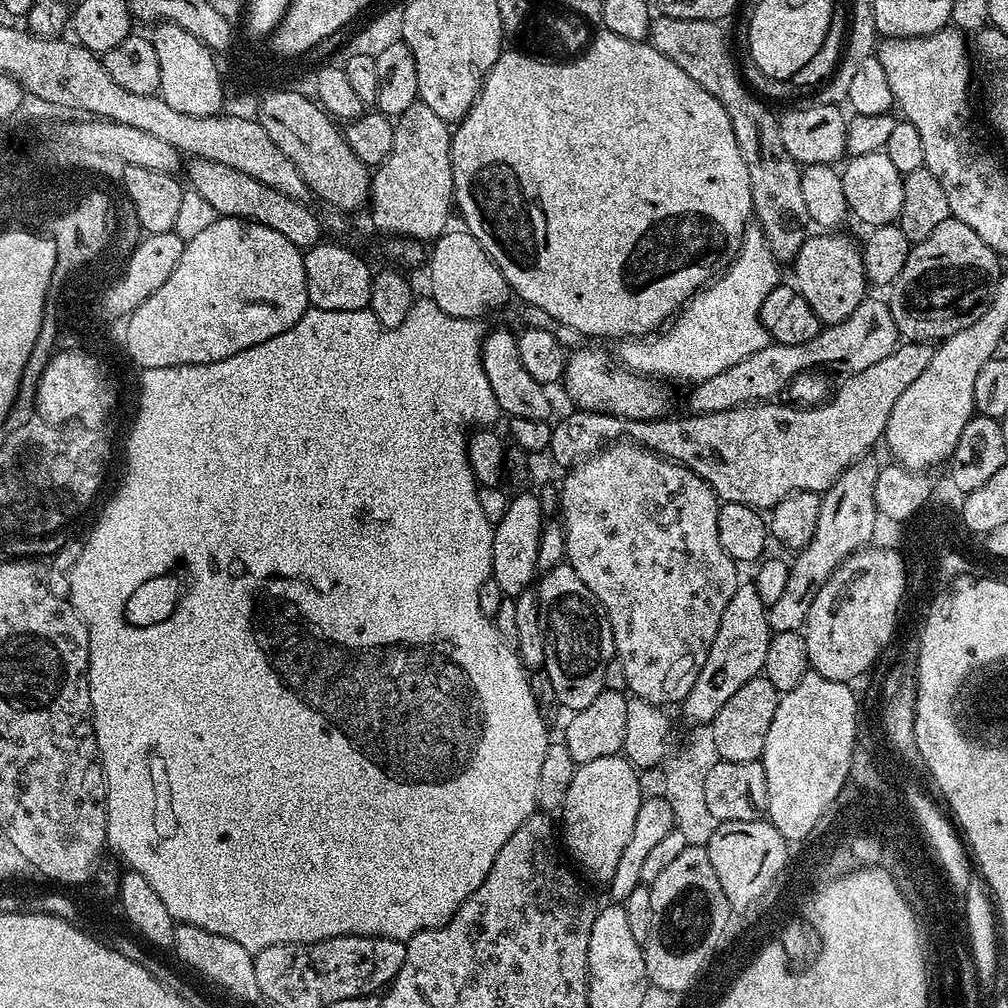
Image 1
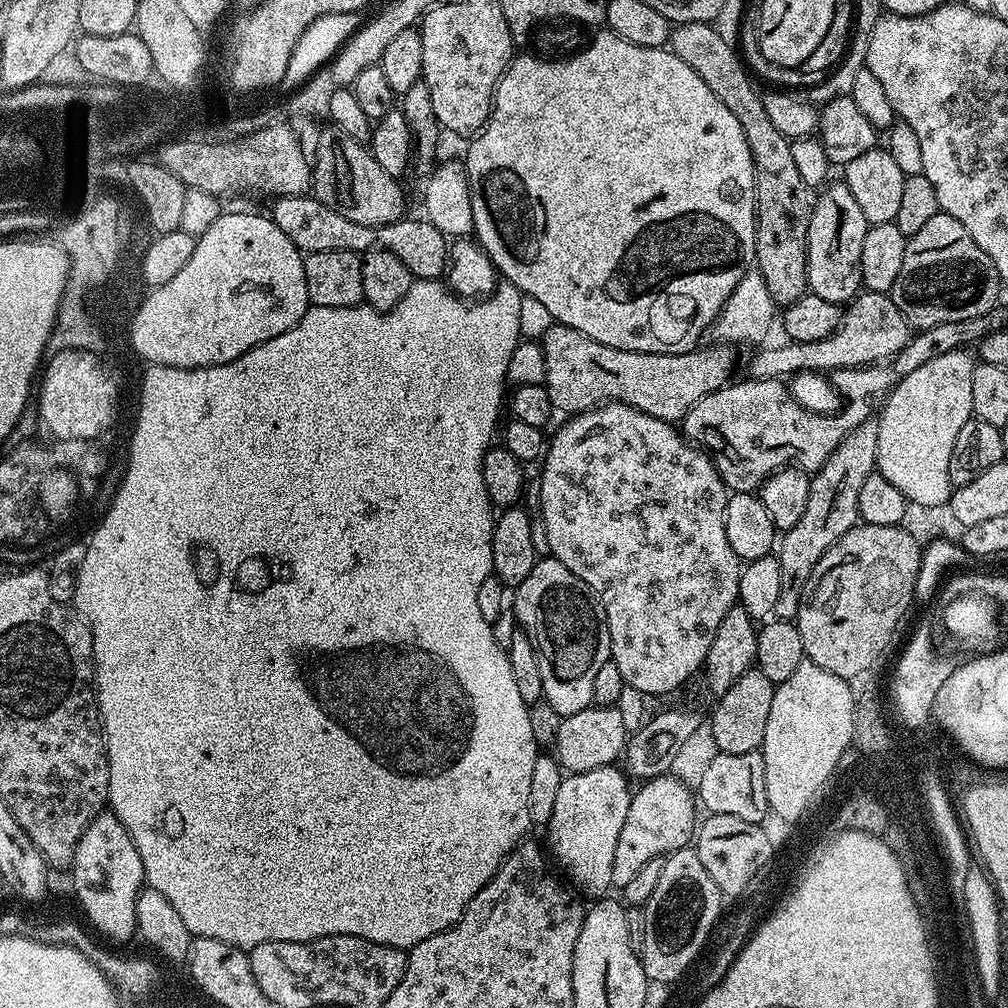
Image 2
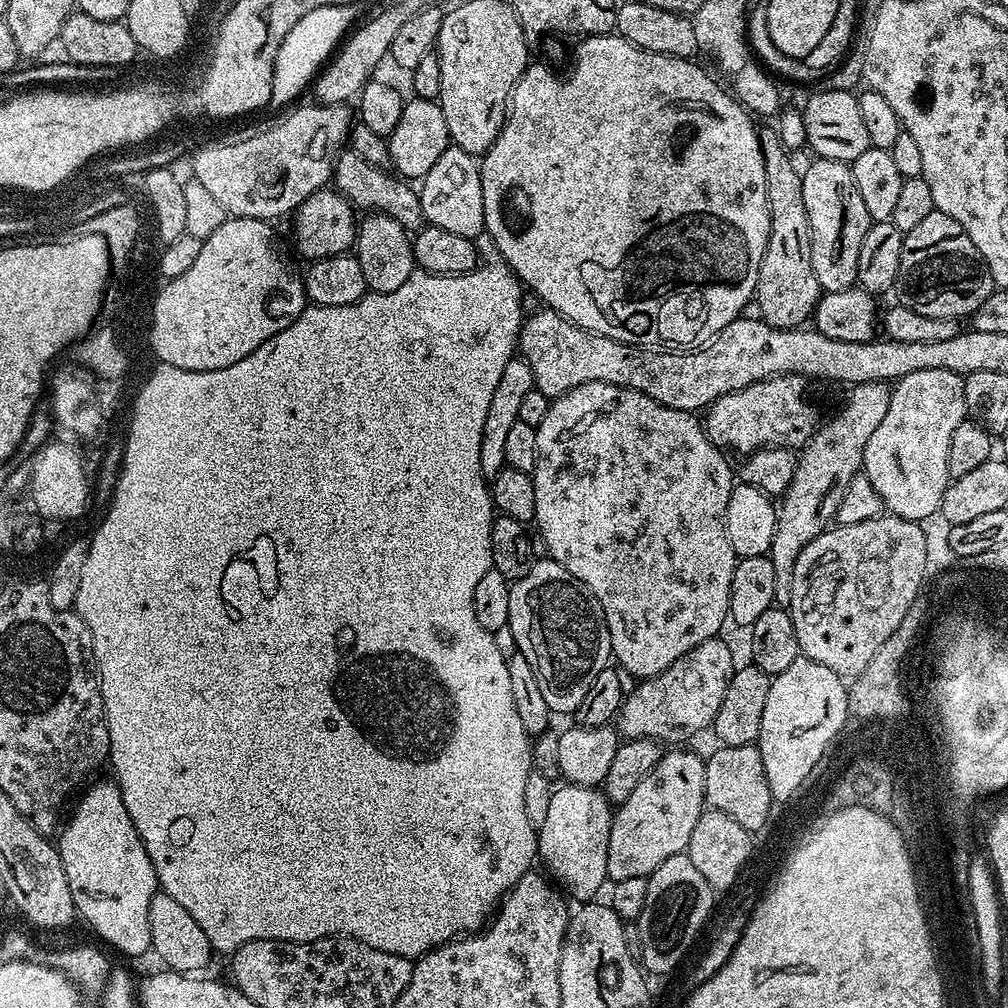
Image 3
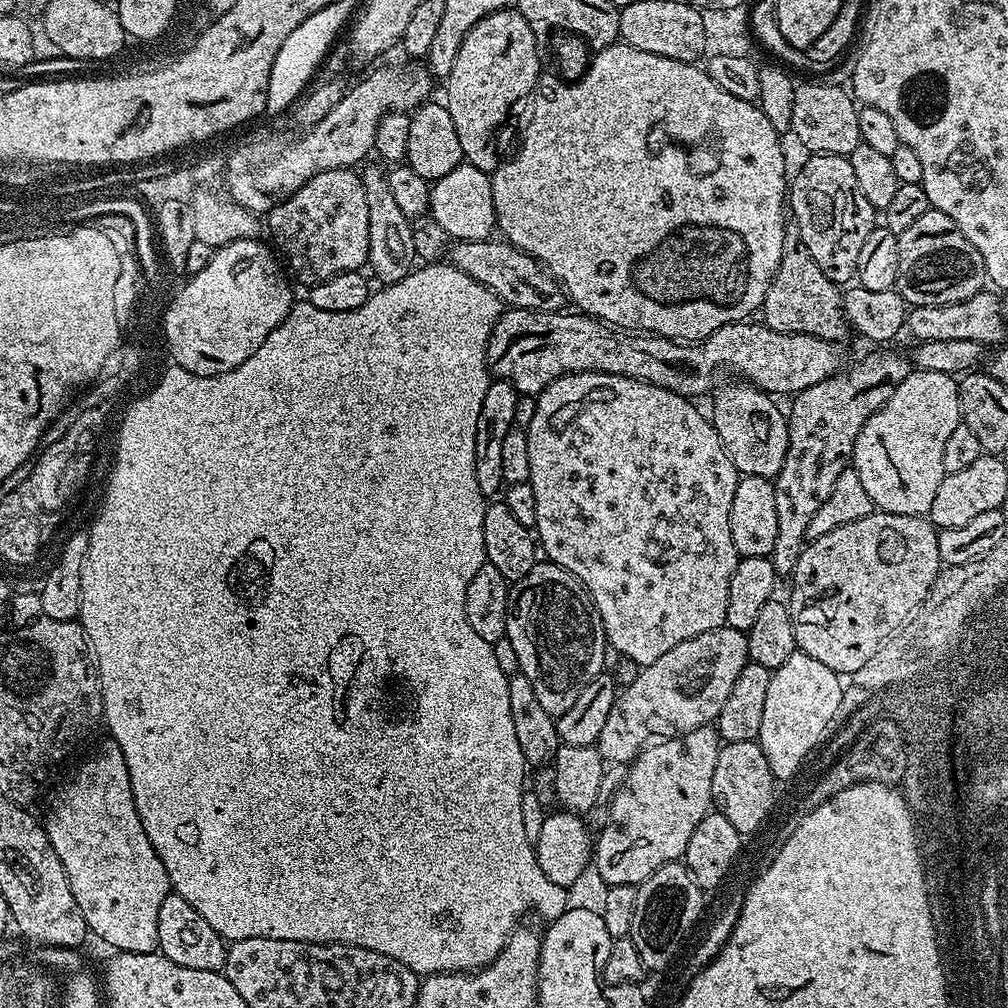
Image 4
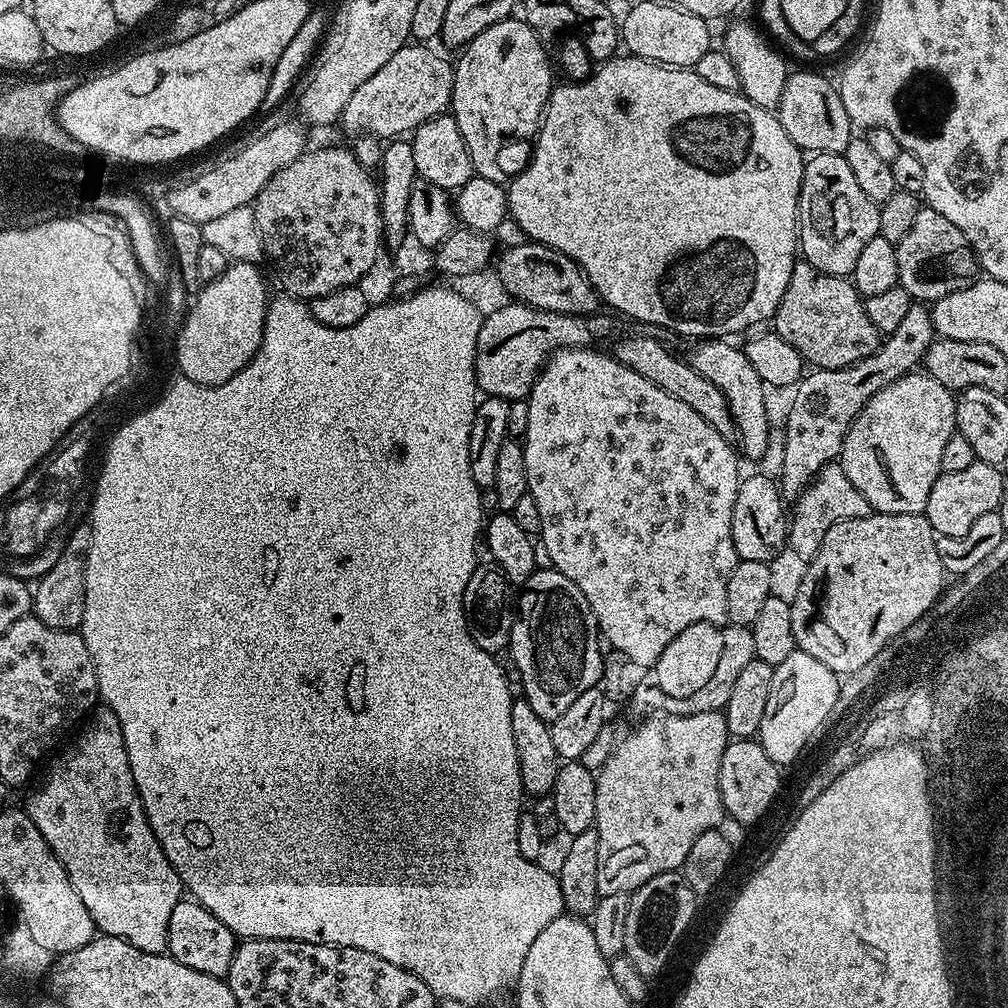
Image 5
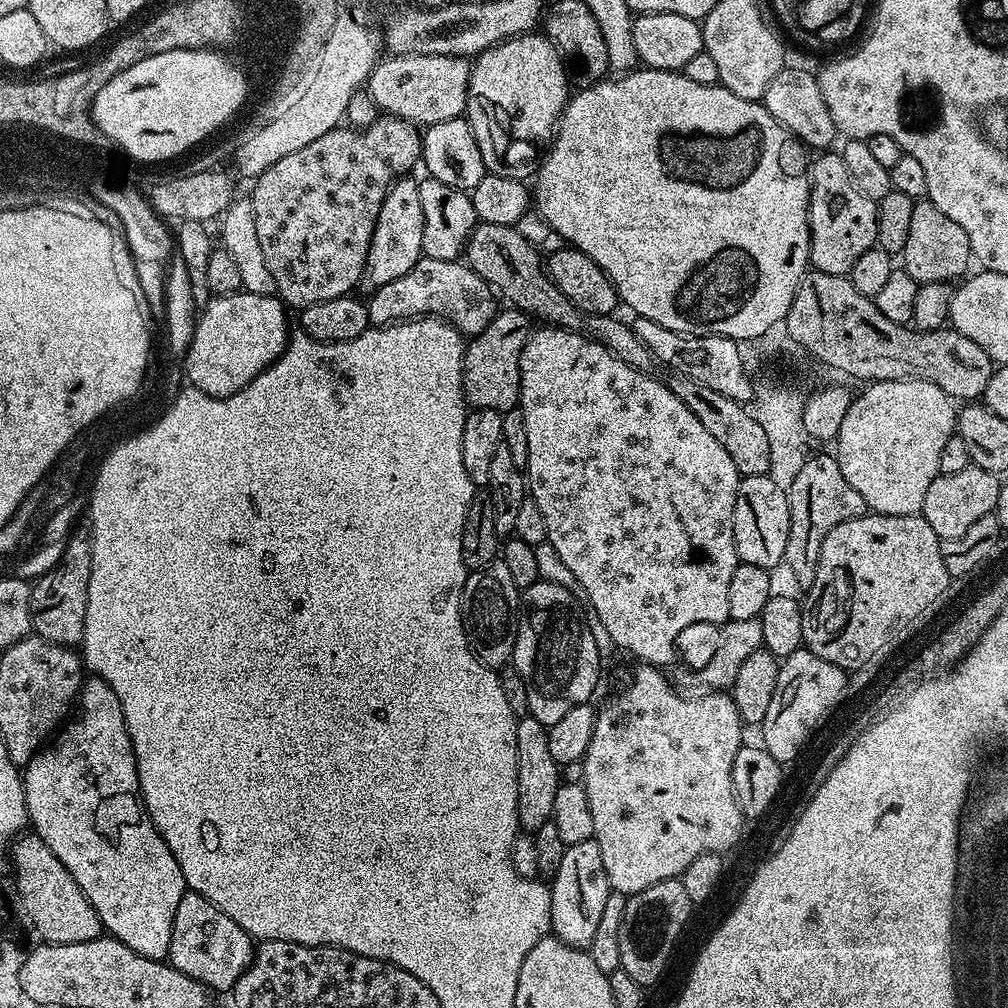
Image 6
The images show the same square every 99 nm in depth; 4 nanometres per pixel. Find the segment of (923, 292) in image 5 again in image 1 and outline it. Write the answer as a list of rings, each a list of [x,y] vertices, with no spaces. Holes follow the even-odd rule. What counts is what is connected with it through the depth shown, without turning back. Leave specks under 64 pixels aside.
[[[949,218],[930,233],[930,238],[911,245],[906,258],[906,266],[902,266],[902,274],[890,285],[889,296],[886,296],[886,303],[890,314],[894,318],[896,328],[900,331],[901,337],[908,342],[939,342],[947,336],[954,335],[958,330],[966,330],[990,306],[990,302],[996,293],[996,287],[1002,275],[1001,257],[997,256],[966,222],[958,222]]]

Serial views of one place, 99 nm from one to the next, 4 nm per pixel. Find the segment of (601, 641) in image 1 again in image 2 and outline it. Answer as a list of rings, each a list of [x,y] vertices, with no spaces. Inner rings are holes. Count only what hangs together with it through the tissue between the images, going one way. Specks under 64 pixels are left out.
[[[551,558],[537,559],[534,570],[522,578],[522,582],[515,585],[510,596],[510,608],[515,613],[516,623],[532,640],[536,647],[538,666],[542,670],[543,699],[557,711],[559,716],[578,714],[578,710],[593,707],[594,678],[602,662],[606,662],[612,655],[610,650],[610,630],[606,626],[606,614],[600,605],[600,597],[582,578],[578,578],[562,562]]]

